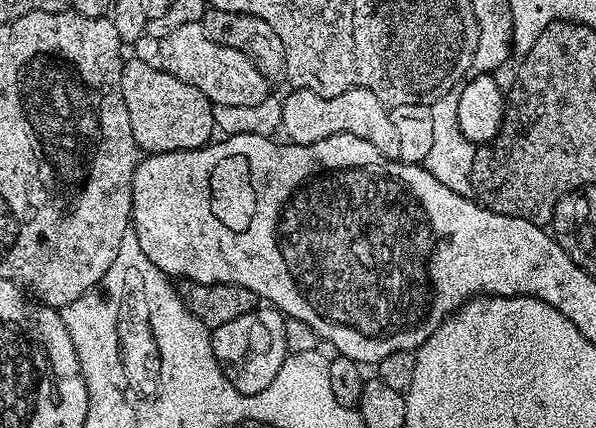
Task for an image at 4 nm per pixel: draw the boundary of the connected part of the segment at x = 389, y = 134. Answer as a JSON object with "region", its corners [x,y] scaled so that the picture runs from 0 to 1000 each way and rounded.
{"region":[[[591,203],[581,217],[565,222],[530,222],[525,213],[508,208],[485,210],[483,224],[475,224],[473,283],[475,313],[488,332],[520,339],[535,325],[555,315],[592,315],[607,320],[634,348],[649,371],[669,371],[668,311],[661,304],[658,262],[644,248],[643,236],[631,224],[629,210],[614,203]]]}

